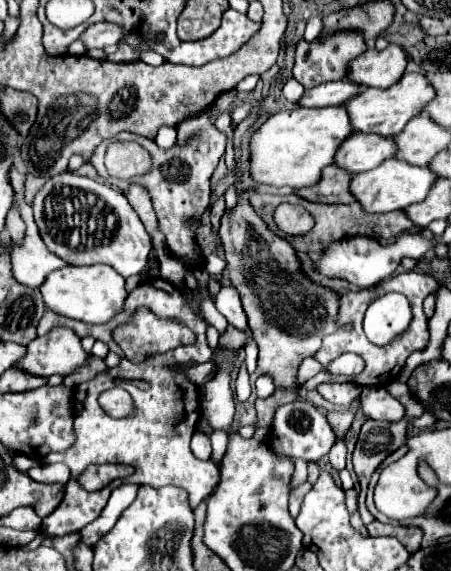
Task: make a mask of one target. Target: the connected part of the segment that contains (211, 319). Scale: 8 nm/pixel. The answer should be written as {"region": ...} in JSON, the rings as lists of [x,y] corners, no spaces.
{"region":[[[206,292],[206,298],[204,298],[204,302],[202,302],[202,314],[204,314],[204,320],[208,322],[208,324],[212,324],[216,330],[224,330],[226,328],[226,324],[228,324],[228,320],[214,308],[214,304],[212,304],[212,298],[208,296],[208,292]]]}

